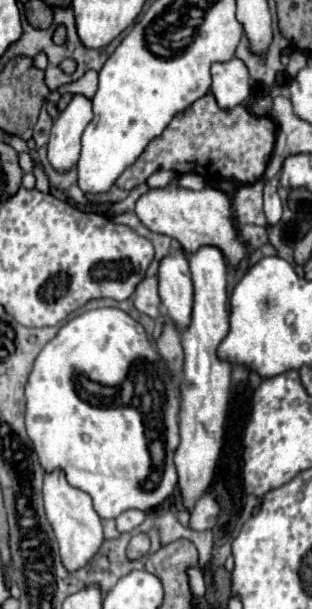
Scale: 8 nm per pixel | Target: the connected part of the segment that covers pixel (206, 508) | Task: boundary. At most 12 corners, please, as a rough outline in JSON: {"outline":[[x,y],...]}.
{"outline":[[202,496],[190,510],[190,530],[208,530],[216,524],[214,496]]}

